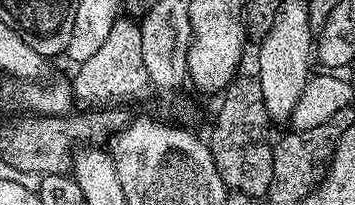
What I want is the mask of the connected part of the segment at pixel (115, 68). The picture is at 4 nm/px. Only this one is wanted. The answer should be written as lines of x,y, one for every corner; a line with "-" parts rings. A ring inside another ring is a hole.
118,19
110,27
110,36
106,43
90,59
79,62
76,78
70,82
70,88
77,98
90,104
108,101
111,97
132,97
144,88
149,88
148,72
142,63
142,35
140,26
132,19

